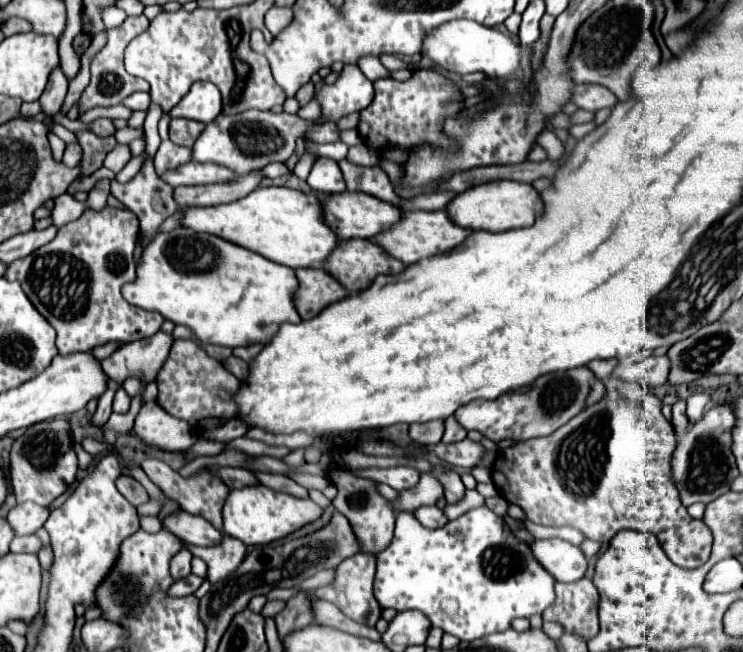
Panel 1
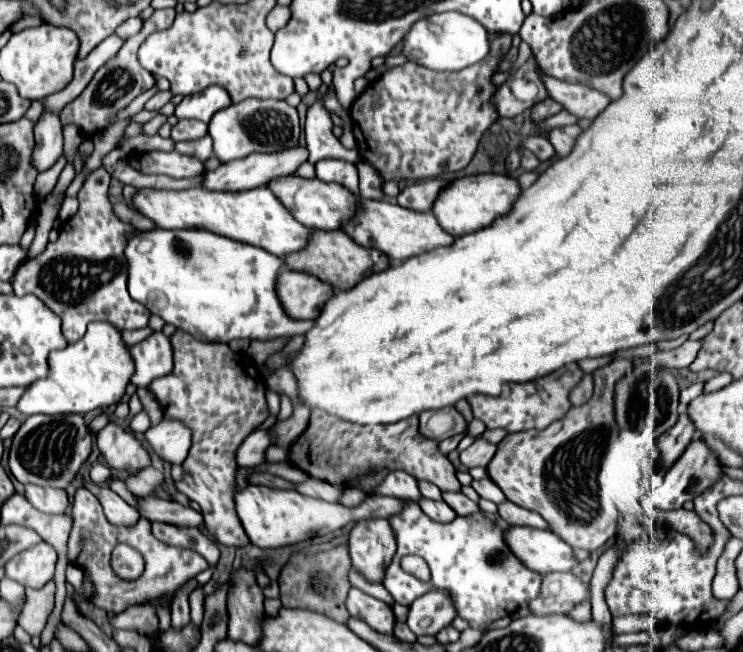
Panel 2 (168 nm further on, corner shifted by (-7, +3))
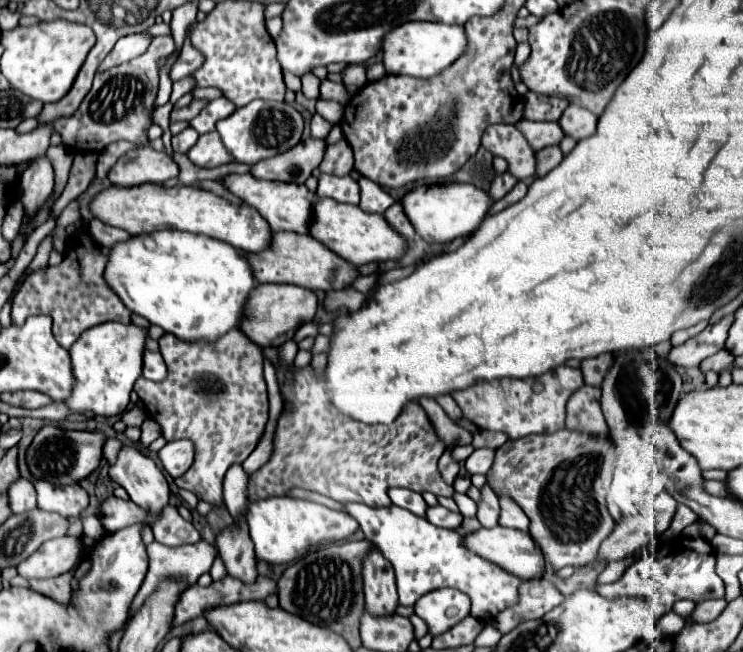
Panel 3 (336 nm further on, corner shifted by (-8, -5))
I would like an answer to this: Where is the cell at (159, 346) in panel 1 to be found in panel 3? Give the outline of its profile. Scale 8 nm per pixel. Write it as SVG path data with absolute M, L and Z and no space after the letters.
M145 351L145 355L143 355L143 377L149 381L161 381L167 377L167 367L165 367L165 361L159 353Z

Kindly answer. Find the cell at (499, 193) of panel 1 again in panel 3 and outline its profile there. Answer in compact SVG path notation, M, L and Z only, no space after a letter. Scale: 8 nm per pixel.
M441 183L429 187L415 187L401 199L401 203L405 203L405 209L409 209L409 219L413 219L417 233L427 243L443 245L457 237L473 235L489 215L493 199L487 191L469 183Z

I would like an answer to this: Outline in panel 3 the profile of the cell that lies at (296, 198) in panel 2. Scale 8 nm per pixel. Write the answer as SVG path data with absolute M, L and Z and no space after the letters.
M249 173L229 175L225 177L223 183L233 195L237 195L247 205L261 211L261 215L269 221L273 231L293 231L301 235L309 233L309 225L313 221L313 211L317 205L317 195L309 191L305 185L293 185L293 183L281 183L281 181L261 181L261 179L253 179L253 175Z

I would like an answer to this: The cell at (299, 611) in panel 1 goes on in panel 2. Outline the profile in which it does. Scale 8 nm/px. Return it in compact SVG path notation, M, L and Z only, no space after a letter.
M342 543L332 551L318 551L318 555L304 555L304 551L294 553L280 571L280 579L278 579L280 601L284 607L310 609L338 623L346 623L350 619L350 613L346 609L346 597L348 597L348 591L352 589L348 571L350 571L348 543Z

